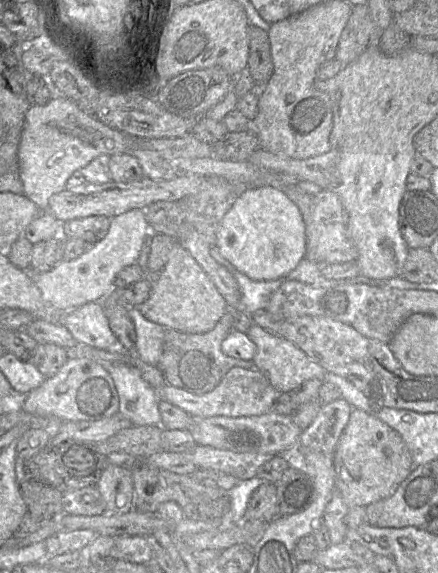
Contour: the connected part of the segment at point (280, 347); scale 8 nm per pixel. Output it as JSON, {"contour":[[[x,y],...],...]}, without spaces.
{"contour":[[[256,324],[247,331],[246,335],[256,345],[256,353],[252,360],[254,368],[262,372],[275,390],[288,393],[307,380],[325,382],[326,370],[311,360],[302,350],[290,341],[259,327]]]}

